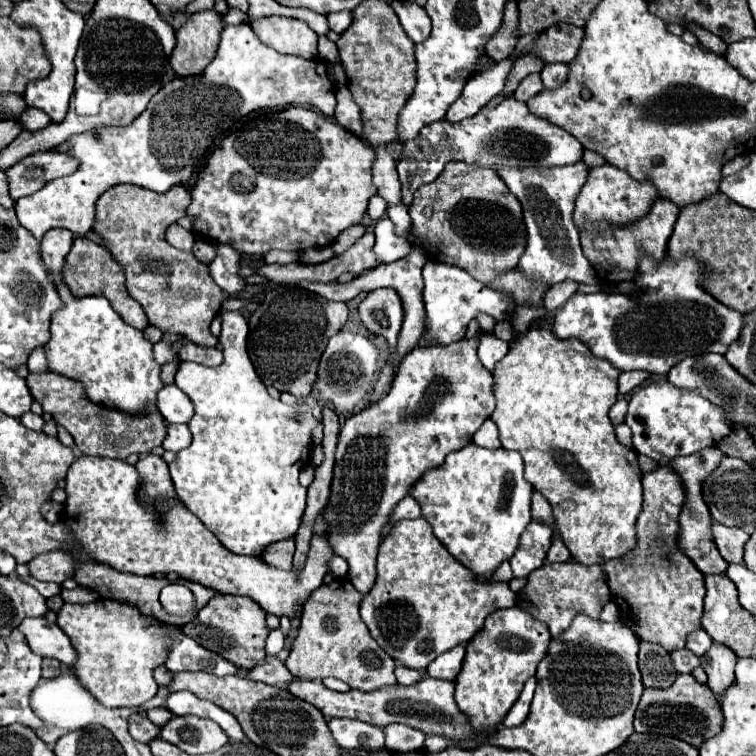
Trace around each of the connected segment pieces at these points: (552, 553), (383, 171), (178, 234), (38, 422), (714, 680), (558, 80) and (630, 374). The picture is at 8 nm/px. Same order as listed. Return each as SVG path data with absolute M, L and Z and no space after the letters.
M557 537L557 539L553 539L553 543L551 543L551 547L549 547L549 551L547 551L547 561L549 563L553 563L553 561L567 561L571 555L569 555L569 549L565 547L565 543Z
M385 145L375 147L373 183L377 185L377 193L387 201L387 205L393 205L401 199L401 183L395 165L397 163Z
M173 223L173 225L167 229L167 241L169 241L173 247L177 247L177 249L187 251L187 248L194 245L195 237L191 231L187 231L187 229L183 229L181 225Z
M27 411L19 421L21 421L25 427L33 429L33 431L41 431L41 429L43 429L43 423L45 423L41 415L35 415L35 413L31 413L31 411Z
M713 643L713 647L701 657L701 667L707 673L707 685L715 695L719 695L727 685L733 681L733 669L735 669L737 655L719 643Z
M553 63L553 65L545 65L543 71L541 71L541 79L543 79L543 85L547 89L555 89L559 87L565 79L567 79L567 71L569 67L565 63Z
M625 371L619 375L619 393L627 395L629 391L633 391L633 387L641 385L649 375L645 371Z

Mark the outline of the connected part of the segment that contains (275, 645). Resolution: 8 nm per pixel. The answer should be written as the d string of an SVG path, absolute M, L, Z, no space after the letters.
M275 629L269 633L267 637L267 645L265 645L265 651L267 651L267 657L277 657L279 651L285 647L285 637L281 633L281 629Z

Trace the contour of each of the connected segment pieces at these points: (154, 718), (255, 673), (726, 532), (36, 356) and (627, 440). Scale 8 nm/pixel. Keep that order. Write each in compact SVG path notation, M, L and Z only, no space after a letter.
M157 707L157 709L149 709L149 711L147 711L147 717L149 717L151 723L163 727L163 725L173 717L173 715L171 715L165 707Z
M267 659L267 663L245 671L245 677L251 681L267 683L267 685L283 685L295 679L279 659Z
M713 523L713 537L721 557L727 563L743 563L743 553L745 553L745 543L749 541L749 533L737 527L725 527Z
M37 347L31 352L27 361L27 368L29 372L33 373L48 372L48 363L43 347Z
M623 423L619 427L615 427L615 435L617 435L617 441L627 447L627 449L633 449L633 443L631 443L631 429Z

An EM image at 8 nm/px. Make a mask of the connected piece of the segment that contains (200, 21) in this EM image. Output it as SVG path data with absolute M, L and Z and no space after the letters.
M215 9L193 13L175 33L177 45L171 55L171 67L177 75L197 75L215 57L223 19Z

